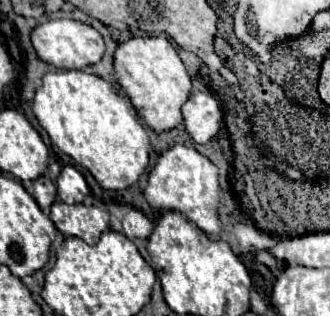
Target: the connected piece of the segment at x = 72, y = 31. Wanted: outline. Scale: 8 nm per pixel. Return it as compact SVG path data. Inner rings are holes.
M49 20L31 32L31 42L37 56L43 62L53 64L57 68L69 68L69 70L71 68L81 70L85 66L97 64L105 52L105 42L101 34L93 26L77 22L77 20Z

